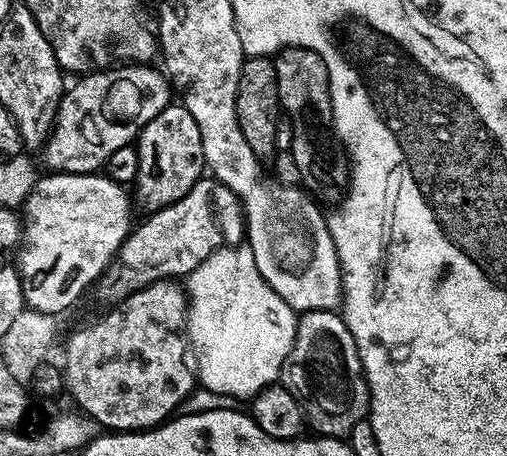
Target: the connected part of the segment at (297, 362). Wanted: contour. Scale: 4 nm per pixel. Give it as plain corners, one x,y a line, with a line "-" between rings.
325,309
312,311
298,317
298,330
292,351
282,364
280,384
298,400
306,413
306,420
314,425
323,437
345,438
356,427
356,423
367,420
370,411
370,385
366,381
366,372
362,369
362,360
354,337
348,331
345,320
337,312

